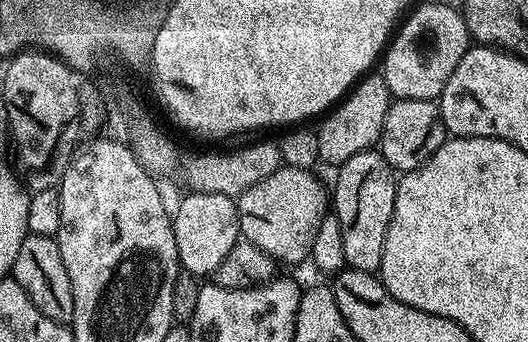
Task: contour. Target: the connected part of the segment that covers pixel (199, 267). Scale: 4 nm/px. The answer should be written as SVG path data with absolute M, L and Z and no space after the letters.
M193 190L172 215L172 228L174 229L174 241L178 245L178 257L183 270L189 271L197 277L215 276L218 265L226 258L226 253L234 249L234 245L240 240L240 212L238 203L231 195L222 193L206 193Z

